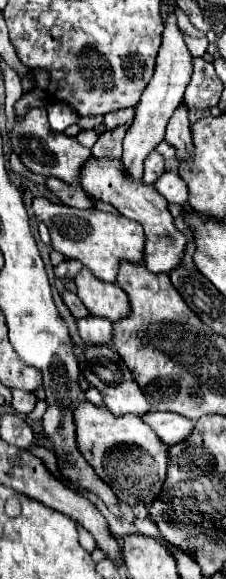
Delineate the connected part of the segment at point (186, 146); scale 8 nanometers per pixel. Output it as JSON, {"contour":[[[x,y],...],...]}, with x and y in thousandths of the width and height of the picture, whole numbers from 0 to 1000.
{"contour":[[[819,176],[792,180],[774,197],[739,211],[730,225],[730,245],[783,256],[783,276],[836,276],[854,266],[854,249],[845,249],[845,211],[827,204],[827,183]]]}

